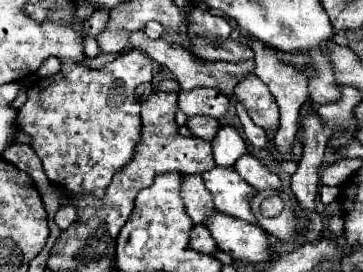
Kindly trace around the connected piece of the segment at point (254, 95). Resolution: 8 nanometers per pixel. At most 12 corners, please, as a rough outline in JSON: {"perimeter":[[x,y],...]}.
{"perimeter":[[254,73],[234,95],[258,127],[278,125],[278,105]]}

